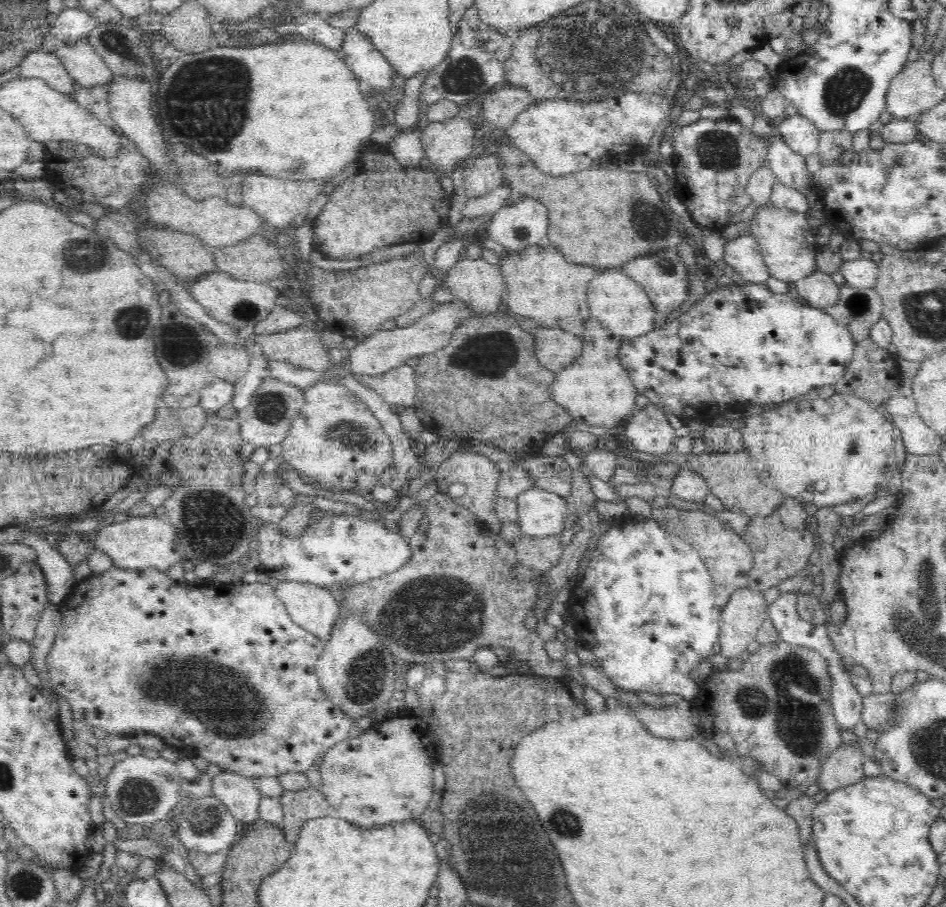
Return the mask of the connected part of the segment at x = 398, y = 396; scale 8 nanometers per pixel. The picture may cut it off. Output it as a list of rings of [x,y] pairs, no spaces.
[[[406,363],[381,375],[363,374],[359,379],[393,407],[399,404],[412,407],[415,403],[417,388],[414,369]]]

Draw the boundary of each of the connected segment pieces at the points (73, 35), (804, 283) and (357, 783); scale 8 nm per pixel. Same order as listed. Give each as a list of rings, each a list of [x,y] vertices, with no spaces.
[[[77,6],[76,8],[67,8],[57,14],[52,32],[62,42],[76,44],[76,42],[86,38],[87,34],[99,24],[100,21],[96,17]]]
[[[815,271],[806,278],[798,279],[795,285],[798,296],[803,296],[814,308],[823,309],[839,299],[839,286],[828,273]]]
[[[394,717],[379,722],[376,728],[369,728],[355,738],[346,738],[337,742],[330,751],[324,754],[320,768],[322,784],[319,789],[332,808],[337,810],[336,815],[364,828],[372,828],[378,824],[414,820],[428,808],[432,800],[432,766],[434,766],[435,743],[432,730],[426,720],[416,717]]]

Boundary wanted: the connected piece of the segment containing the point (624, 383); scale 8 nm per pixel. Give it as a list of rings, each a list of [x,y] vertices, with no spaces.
[[[592,316],[585,322],[581,337],[585,340],[582,354],[578,356],[576,362],[572,362],[570,366],[566,366],[556,373],[556,380],[550,384],[550,395],[558,405],[568,409],[568,413],[572,415],[574,422],[590,426],[603,426],[612,430],[622,422],[622,418],[629,418],[634,412],[635,400],[638,396],[637,388],[618,358],[618,351],[624,338],[612,333]]]

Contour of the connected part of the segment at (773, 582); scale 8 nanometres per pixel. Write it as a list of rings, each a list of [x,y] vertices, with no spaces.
[[[776,511],[766,517],[754,517],[744,532],[743,539],[753,553],[753,567],[750,569],[749,588],[763,592],[777,587],[783,580],[794,576],[808,564],[808,558],[815,549],[813,532],[805,528],[787,529]]]

